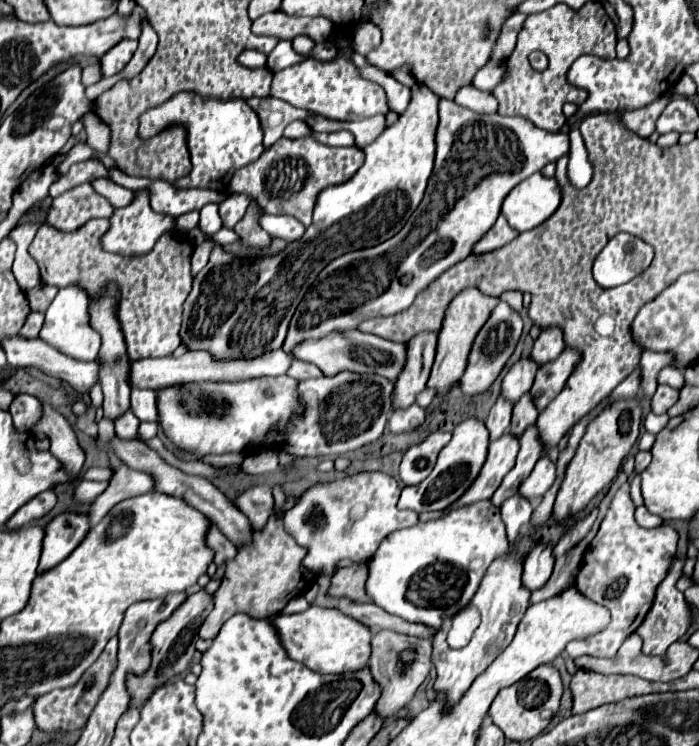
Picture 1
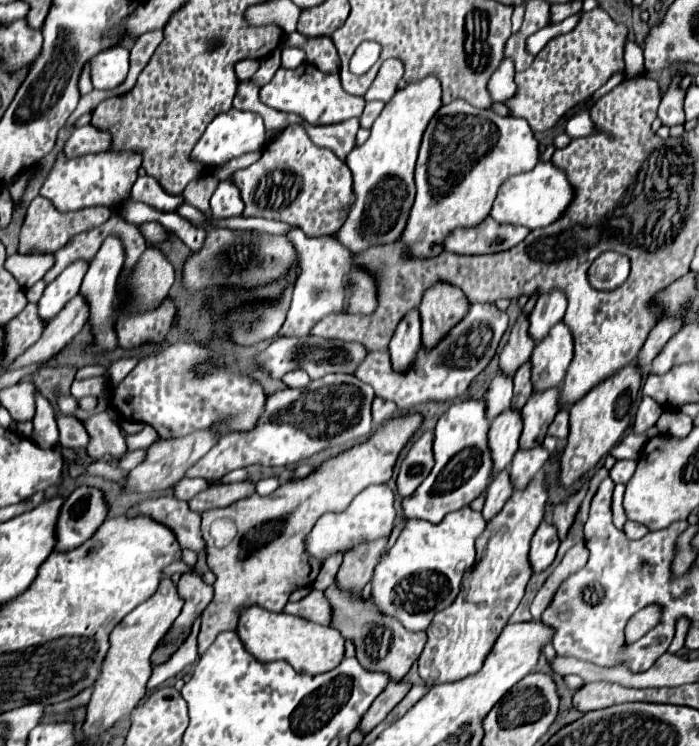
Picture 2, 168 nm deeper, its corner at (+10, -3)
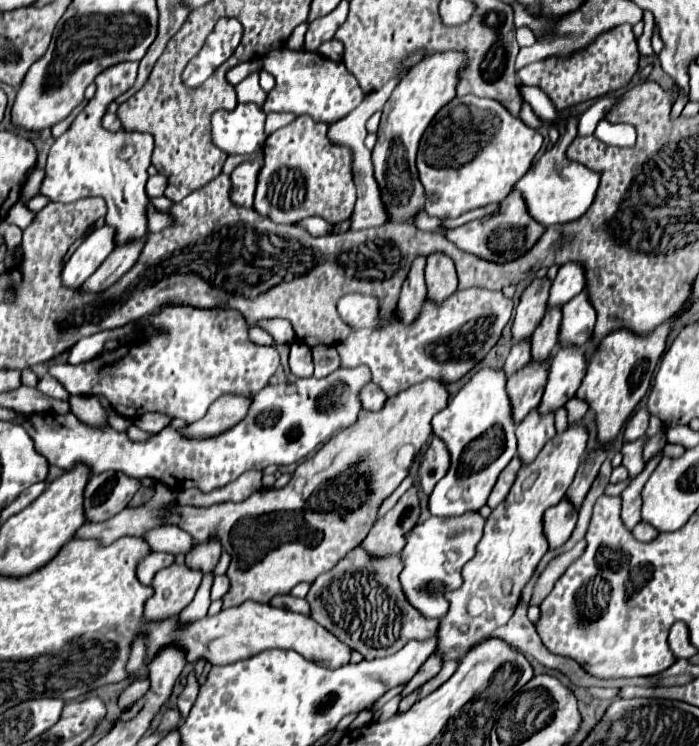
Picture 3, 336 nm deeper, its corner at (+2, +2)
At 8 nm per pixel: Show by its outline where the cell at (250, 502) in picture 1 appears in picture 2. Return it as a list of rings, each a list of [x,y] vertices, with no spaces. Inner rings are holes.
[[[242,481],[242,483],[228,483],[228,485],[212,485],[206,491],[198,493],[190,501],[190,509],[196,513],[204,513],[210,509],[218,507],[228,507],[236,503],[238,499],[252,497],[256,493],[256,485],[252,481]]]

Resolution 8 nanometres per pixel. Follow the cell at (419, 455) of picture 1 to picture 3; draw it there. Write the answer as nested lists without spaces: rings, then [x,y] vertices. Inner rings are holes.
[[[434,438],[426,456],[424,456],[424,462],[418,468],[420,486],[422,486],[424,494],[430,496],[436,482],[446,476],[448,468],[450,468],[450,452],[448,452],[446,444],[440,438]]]

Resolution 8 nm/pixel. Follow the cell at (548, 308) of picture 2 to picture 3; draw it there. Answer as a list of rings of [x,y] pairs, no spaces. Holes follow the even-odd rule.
[[[566,262],[560,266],[558,276],[554,278],[548,306],[564,306],[576,294],[580,294],[586,286],[584,266],[580,262]]]

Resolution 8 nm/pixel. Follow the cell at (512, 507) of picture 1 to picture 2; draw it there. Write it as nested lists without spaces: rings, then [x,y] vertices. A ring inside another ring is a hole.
[[[500,471],[486,491],[486,505],[482,509],[484,519],[490,521],[492,517],[496,517],[502,511],[502,507],[506,505],[506,501],[512,497],[512,493],[514,493],[514,487],[510,483],[508,471]]]

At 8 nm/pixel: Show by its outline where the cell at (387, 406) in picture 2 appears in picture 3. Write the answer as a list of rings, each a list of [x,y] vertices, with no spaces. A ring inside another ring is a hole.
[[[368,382],[360,390],[360,404],[364,410],[380,410],[384,402],[386,402],[386,394],[374,382]]]

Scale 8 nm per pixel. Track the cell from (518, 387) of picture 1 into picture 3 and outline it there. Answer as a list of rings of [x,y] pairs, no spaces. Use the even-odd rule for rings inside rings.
[[[534,278],[528,288],[520,296],[520,304],[516,308],[514,324],[512,324],[512,336],[514,340],[530,338],[536,330],[538,322],[542,320],[542,314],[548,310],[548,292],[550,292],[552,280],[548,278]]]

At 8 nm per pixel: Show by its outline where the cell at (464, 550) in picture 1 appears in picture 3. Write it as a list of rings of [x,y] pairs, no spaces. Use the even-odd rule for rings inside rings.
[[[464,514],[462,518],[428,518],[426,522],[414,526],[406,538],[402,550],[402,560],[406,562],[402,570],[402,588],[408,602],[426,614],[426,618],[442,618],[448,612],[446,592],[462,586],[460,570],[474,558],[476,544],[482,538],[484,518],[480,514]]]

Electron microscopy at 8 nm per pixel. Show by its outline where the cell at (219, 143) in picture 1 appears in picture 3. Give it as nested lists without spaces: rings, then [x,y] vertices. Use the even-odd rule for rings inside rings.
[[[238,104],[232,112],[218,110],[212,116],[212,140],[226,154],[246,154],[246,156],[254,154],[264,146],[264,140],[266,140],[264,120],[266,120],[264,110],[254,104]]]

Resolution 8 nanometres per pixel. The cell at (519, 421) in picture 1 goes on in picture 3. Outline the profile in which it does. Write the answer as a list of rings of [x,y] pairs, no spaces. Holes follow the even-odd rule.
[[[550,308],[542,322],[538,324],[538,330],[534,330],[530,342],[532,342],[532,358],[534,360],[546,360],[558,346],[558,332],[560,332],[562,312],[560,308]]]

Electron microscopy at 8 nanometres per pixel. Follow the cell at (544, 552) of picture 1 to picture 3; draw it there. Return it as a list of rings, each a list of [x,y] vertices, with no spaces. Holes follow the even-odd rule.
[[[568,498],[560,500],[556,506],[544,512],[544,532],[550,542],[550,548],[558,548],[570,538],[576,520],[578,510],[572,506],[572,502],[568,502]]]

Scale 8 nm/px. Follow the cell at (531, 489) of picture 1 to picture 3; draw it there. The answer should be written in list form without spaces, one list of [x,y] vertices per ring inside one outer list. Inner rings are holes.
[[[534,408],[520,424],[518,424],[518,456],[522,462],[532,462],[538,456],[538,450],[556,434],[554,430],[554,412],[540,414]]]

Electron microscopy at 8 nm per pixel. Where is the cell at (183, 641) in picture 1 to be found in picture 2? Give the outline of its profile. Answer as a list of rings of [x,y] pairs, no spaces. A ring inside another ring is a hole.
[[[196,571],[182,575],[182,579],[178,583],[178,593],[184,599],[184,607],[182,607],[182,613],[172,623],[170,631],[166,633],[166,639],[170,639],[170,643],[174,639],[180,639],[180,635],[186,635],[186,631],[192,629],[196,617],[200,617],[204,613],[204,609],[210,605],[212,597],[214,597],[212,587],[206,585]]]

